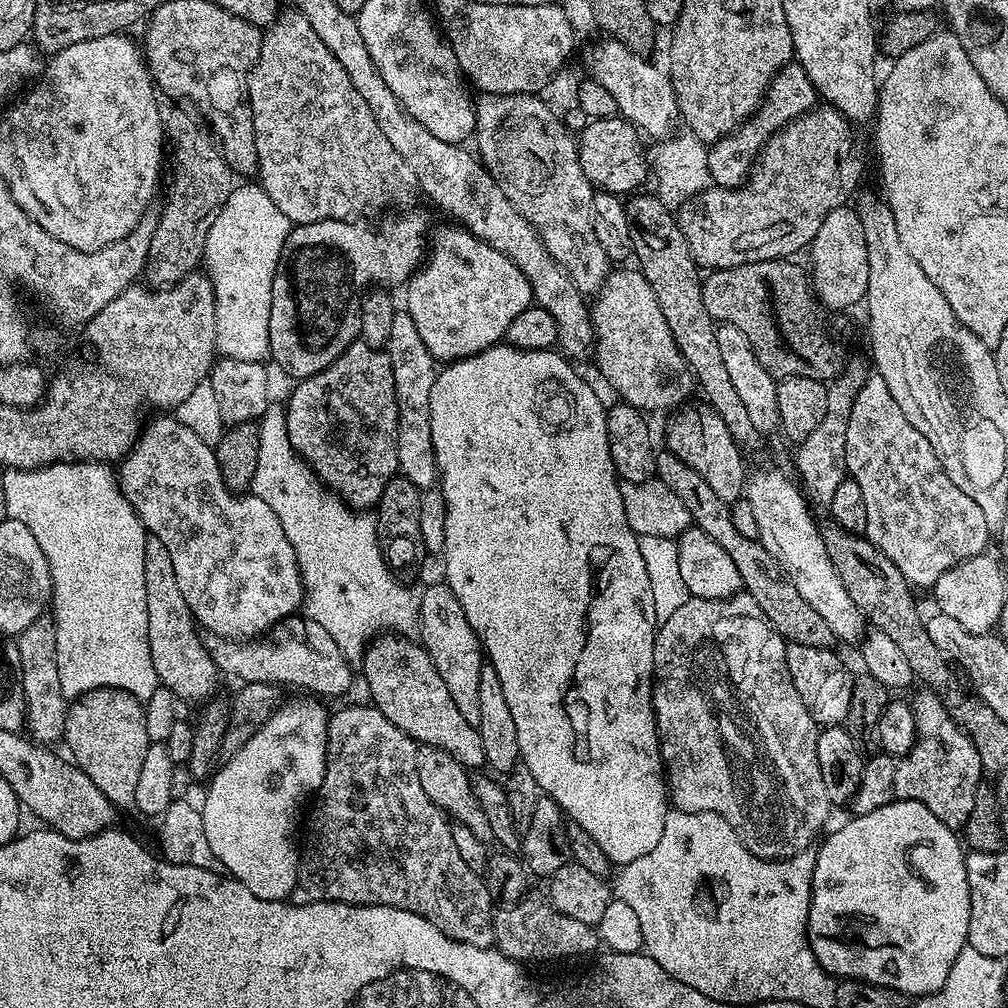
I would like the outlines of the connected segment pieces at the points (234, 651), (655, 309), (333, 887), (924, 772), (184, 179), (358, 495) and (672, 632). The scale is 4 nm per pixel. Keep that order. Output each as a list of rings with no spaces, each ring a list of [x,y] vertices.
[[[296,619],[287,621],[284,627],[288,628],[279,629],[280,637],[273,644],[267,644],[267,639],[264,638],[241,642],[227,640],[225,636],[208,634],[203,637],[204,646],[225,677],[237,676],[237,681],[245,684],[250,682],[266,682],[277,686],[293,684],[296,688],[306,688],[310,691],[307,693],[320,698],[342,695],[352,684],[353,665],[344,657],[342,650],[338,650],[334,638],[330,638],[328,631],[318,626],[318,622]]]
[[[632,266],[609,271],[598,295],[591,301],[594,326],[594,365],[617,390],[625,404],[650,412],[671,413],[679,409],[694,392],[694,377],[688,370],[684,355],[678,350],[666,326],[662,306],[650,290],[650,282]]]
[[[371,703],[352,704],[349,708],[340,708],[334,711],[328,718],[328,753],[326,754],[326,770],[322,778],[322,786],[318,793],[320,801],[316,804],[316,812],[312,812],[308,816],[308,833],[302,836],[302,851],[300,852],[300,867],[296,869],[296,890],[295,899],[301,904],[316,904],[319,900],[337,900],[340,904],[381,904],[382,906],[390,906],[398,910],[406,910],[418,914],[422,918],[426,918],[434,926],[438,926],[438,930],[442,930],[442,934],[446,934],[451,940],[458,942],[466,942],[470,946],[478,946],[479,948],[491,948],[494,944],[494,901],[492,895],[488,893],[488,887],[484,885],[483,875],[474,870],[470,870],[470,866],[466,866],[466,862],[462,862],[461,856],[458,855],[458,849],[454,847],[454,838],[452,837],[452,824],[449,817],[438,806],[434,806],[434,802],[430,802],[430,798],[426,794],[426,790],[422,790],[422,782],[418,782],[418,770],[416,769],[416,750],[417,743],[410,739],[402,730],[398,730],[398,726],[394,726],[394,722],[390,722],[390,718],[386,718]]]
[[[920,690],[916,697],[911,697],[912,713],[916,723],[916,741],[905,756],[890,756],[879,754],[873,760],[869,759],[862,770],[860,785],[850,801],[851,811],[857,816],[866,814],[870,810],[878,810],[878,806],[886,806],[890,802],[899,800],[913,800],[922,802],[934,818],[942,821],[947,828],[963,829],[964,823],[970,818],[970,810],[974,810],[974,794],[982,783],[984,767],[980,761],[978,750],[974,746],[972,737],[953,720],[946,710],[944,703],[931,690]]]
[[[184,106],[173,108],[176,109],[169,116],[167,113],[166,116],[166,140],[170,145],[170,159],[166,164],[168,193],[164,196],[164,209],[159,209],[156,218],[154,238],[150,238],[150,250],[142,273],[143,279],[153,289],[173,288],[175,284],[180,283],[182,278],[186,278],[192,272],[197,271],[204,255],[206,234],[210,234],[210,226],[214,222],[217,212],[222,210],[226,198],[231,194],[234,187],[233,173],[224,160],[223,154],[220,153],[216,138],[202,123],[199,115]]]
[[[356,338],[326,370],[303,377],[288,396],[284,408],[284,425],[292,449],[308,463],[309,468],[335,492],[349,508],[372,510],[380,503],[380,495],[398,472],[398,402],[394,394],[394,370],[383,347],[372,348]]]
[[[741,590],[734,596],[725,596],[722,600],[707,600],[706,598],[698,598],[693,596],[681,606],[679,610],[674,610],[674,614],[670,614],[670,618],[666,618],[656,629],[656,641],[654,642],[654,666],[652,667],[652,709],[656,715],[656,731],[660,733],[660,759],[664,762],[664,775],[666,777],[666,787],[670,793],[670,804],[677,812],[713,812],[718,814],[726,822],[730,822],[730,826],[738,834],[738,838],[745,843],[746,850],[750,850],[750,854],[754,854],[759,860],[769,862],[781,862],[789,856],[796,856],[799,852],[805,851],[809,847],[808,844],[812,839],[817,839],[816,834],[820,827],[828,820],[828,808],[830,809],[830,801],[826,794],[826,785],[822,782],[822,770],[818,770],[818,725],[813,716],[809,720],[792,720],[792,716],[796,716],[797,706],[792,708],[793,704],[800,703],[800,695],[798,690],[794,690],[794,682],[790,678],[790,670],[786,666],[786,643],[780,631],[770,623],[766,618],[766,614],[762,614],[762,610],[758,606],[758,602],[754,602],[754,598],[749,596],[747,591]]]

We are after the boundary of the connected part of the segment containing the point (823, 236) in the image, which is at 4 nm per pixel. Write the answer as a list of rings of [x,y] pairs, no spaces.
[[[851,207],[836,208],[822,222],[816,239],[810,245],[812,268],[810,279],[817,300],[829,310],[848,308],[865,299],[868,291],[866,238],[862,238],[862,222]]]

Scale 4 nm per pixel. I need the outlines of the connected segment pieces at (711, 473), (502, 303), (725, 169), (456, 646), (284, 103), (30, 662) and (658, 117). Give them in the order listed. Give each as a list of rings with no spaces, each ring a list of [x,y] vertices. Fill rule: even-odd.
[[[688,402],[679,410],[671,413],[672,421],[668,424],[667,451],[673,452],[690,470],[698,470],[706,483],[722,498],[722,502],[732,505],[745,495],[746,471],[744,472],[744,456],[740,453],[741,445],[726,430],[726,422],[707,403],[692,404]]]
[[[452,227],[456,228],[440,228],[431,233],[430,247],[422,267],[406,281],[406,310],[410,318],[414,318],[414,326],[418,326],[422,342],[426,342],[426,350],[430,350],[432,359],[437,362],[461,360],[464,356],[473,356],[475,352],[482,352],[501,343],[508,335],[510,322],[514,322],[514,318],[518,318],[522,310],[531,308],[534,304],[526,274],[522,274],[522,270],[518,270],[518,266],[514,266],[514,262],[506,258],[506,254],[494,250],[494,246],[482,242],[467,228]]]
[[[789,62],[784,69],[776,73],[770,82],[759,108],[752,117],[722,139],[714,141],[707,149],[709,178],[717,188],[738,188],[748,179],[752,171],[752,161],[764,147],[764,141],[776,133],[777,128],[784,127],[791,120],[796,120],[812,108],[817,107],[816,87],[810,82],[806,70],[799,62]]]
[[[447,583],[432,584],[420,597],[420,623],[418,640],[430,654],[434,666],[438,666],[438,674],[442,674],[442,682],[446,682],[446,690],[450,690],[450,698],[454,698],[454,706],[458,706],[462,718],[466,722],[478,722],[478,674],[486,662],[482,651],[480,637],[466,622],[466,614],[462,614],[462,606],[458,606],[458,598],[449,590]]]
[[[281,11],[276,21],[263,29],[260,53],[248,76],[248,102],[252,106],[258,183],[293,225],[350,220],[367,208],[390,203],[399,192],[407,190],[408,184],[410,188],[406,162],[390,146],[386,134],[378,130],[370,106],[362,102],[362,94],[354,90],[338,58],[326,50],[322,38],[314,34],[314,26],[301,12]]]
[[[41,618],[16,638],[20,660],[20,684],[23,686],[26,726],[31,739],[45,746],[60,742],[64,737],[68,701],[62,694],[57,662],[56,629],[53,621]]]
[[[600,38],[596,45],[592,48],[592,53],[588,56],[588,68],[591,79],[602,82],[602,86],[606,86],[606,90],[610,90],[610,94],[614,94],[614,102],[619,115],[623,116],[637,128],[640,129],[647,137],[648,135],[659,140],[667,139],[673,133],[674,124],[679,121],[679,112],[677,110],[677,98],[674,94],[672,80],[669,79],[667,71],[654,66],[646,61],[641,53],[631,52],[627,46],[620,40],[611,38]]]

